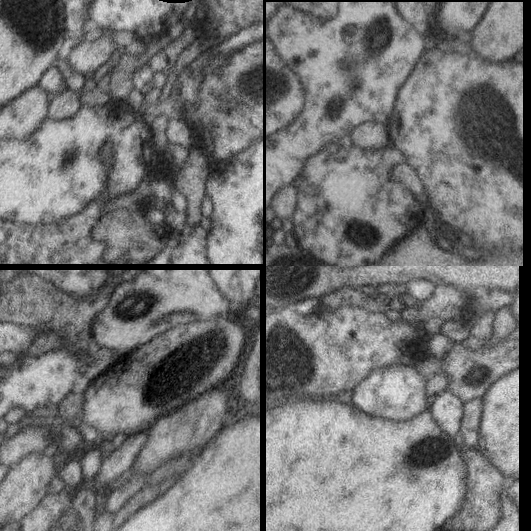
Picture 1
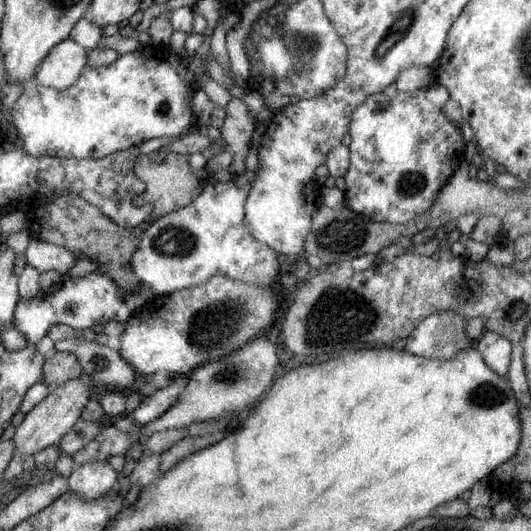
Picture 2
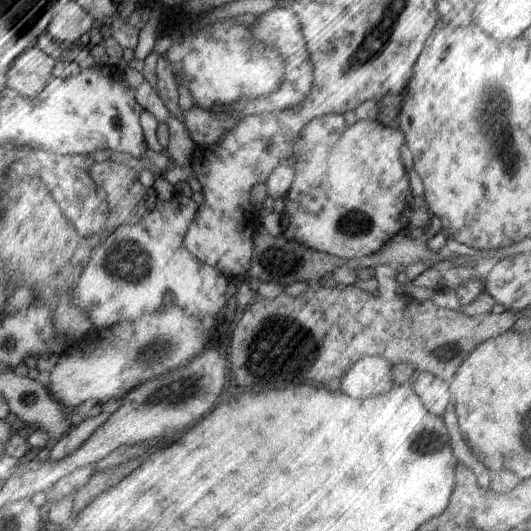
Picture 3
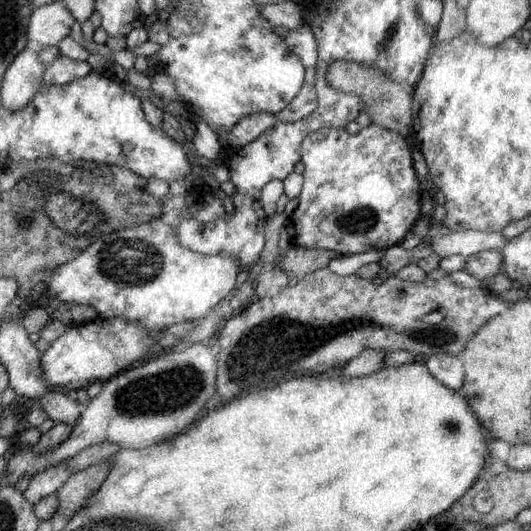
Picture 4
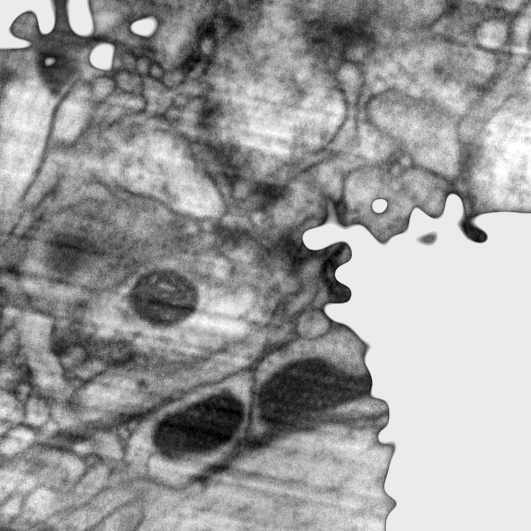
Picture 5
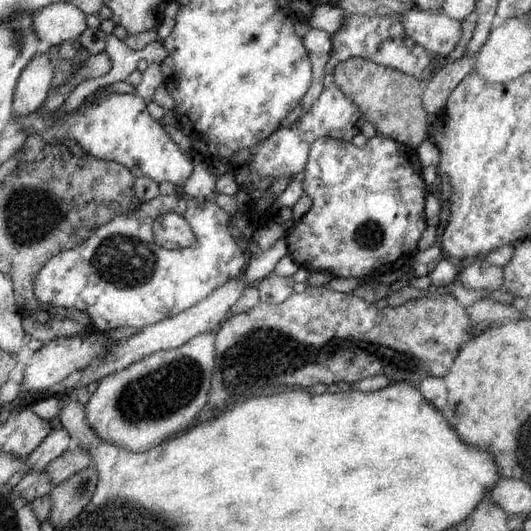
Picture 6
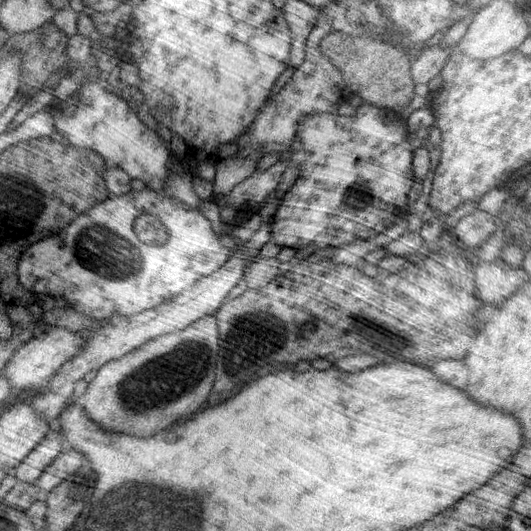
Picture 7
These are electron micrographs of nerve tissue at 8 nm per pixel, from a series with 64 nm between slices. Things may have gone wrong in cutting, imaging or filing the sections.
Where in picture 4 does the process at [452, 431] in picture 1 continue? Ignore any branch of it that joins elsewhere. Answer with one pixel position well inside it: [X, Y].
[449, 370]

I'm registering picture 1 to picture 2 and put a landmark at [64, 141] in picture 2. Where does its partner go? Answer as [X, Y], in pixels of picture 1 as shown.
[14, 203]

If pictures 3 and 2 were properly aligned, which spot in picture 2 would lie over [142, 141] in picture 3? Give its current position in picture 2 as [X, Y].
[192, 124]

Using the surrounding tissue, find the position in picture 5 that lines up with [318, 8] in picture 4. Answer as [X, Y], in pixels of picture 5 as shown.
[361, 43]

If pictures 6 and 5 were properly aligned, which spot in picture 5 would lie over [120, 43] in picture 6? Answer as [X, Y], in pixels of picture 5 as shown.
[154, 80]

